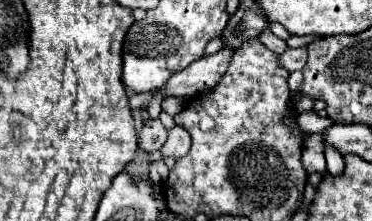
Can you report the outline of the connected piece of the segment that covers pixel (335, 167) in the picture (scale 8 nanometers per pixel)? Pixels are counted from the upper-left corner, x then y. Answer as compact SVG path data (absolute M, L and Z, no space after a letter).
M325 147L325 159L327 159L327 173L329 175L341 175L345 171L343 155L333 151L333 147Z

